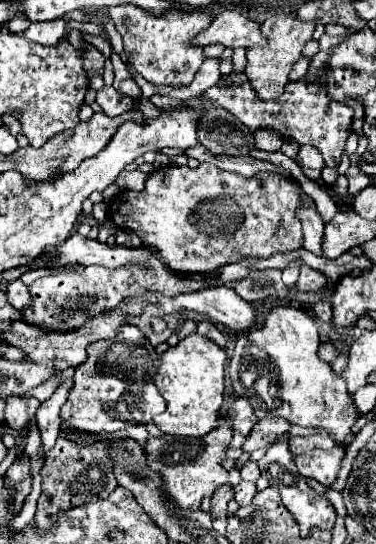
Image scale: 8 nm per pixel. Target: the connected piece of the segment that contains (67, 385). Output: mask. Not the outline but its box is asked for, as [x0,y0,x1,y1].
[37,379,73,453]

